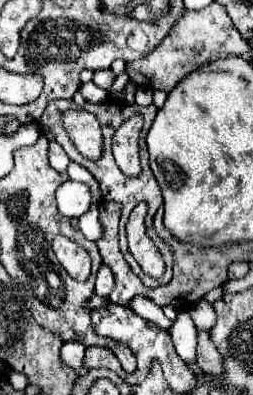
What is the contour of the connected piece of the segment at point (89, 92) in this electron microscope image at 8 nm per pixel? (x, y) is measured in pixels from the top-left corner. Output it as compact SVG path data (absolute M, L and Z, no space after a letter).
M90 81L90 83L84 83L84 85L80 87L80 93L82 93L84 99L90 101L90 103L101 103L108 98L108 92L100 89L100 87L96 87L92 81Z

